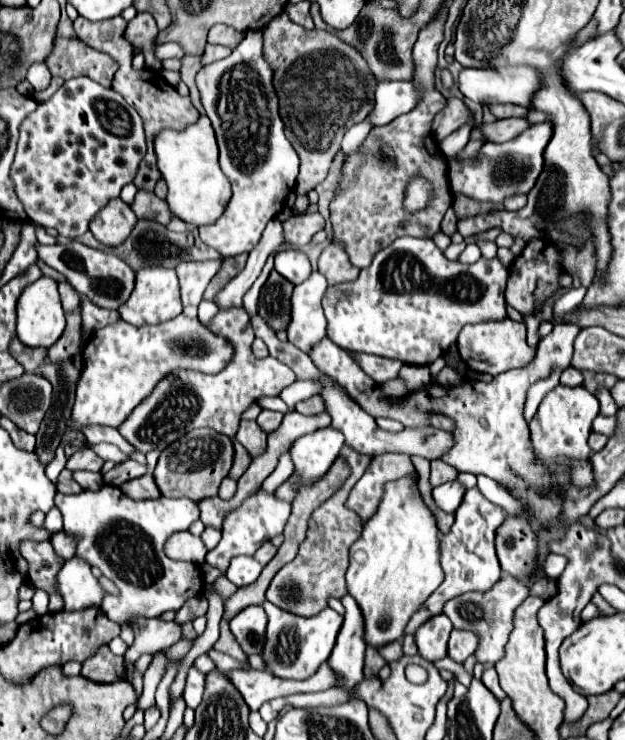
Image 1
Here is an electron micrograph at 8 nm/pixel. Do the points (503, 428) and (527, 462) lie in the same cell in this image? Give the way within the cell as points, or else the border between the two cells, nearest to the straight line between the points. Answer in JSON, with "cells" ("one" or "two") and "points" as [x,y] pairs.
{"cells":"one","points":[[517,444]]}

